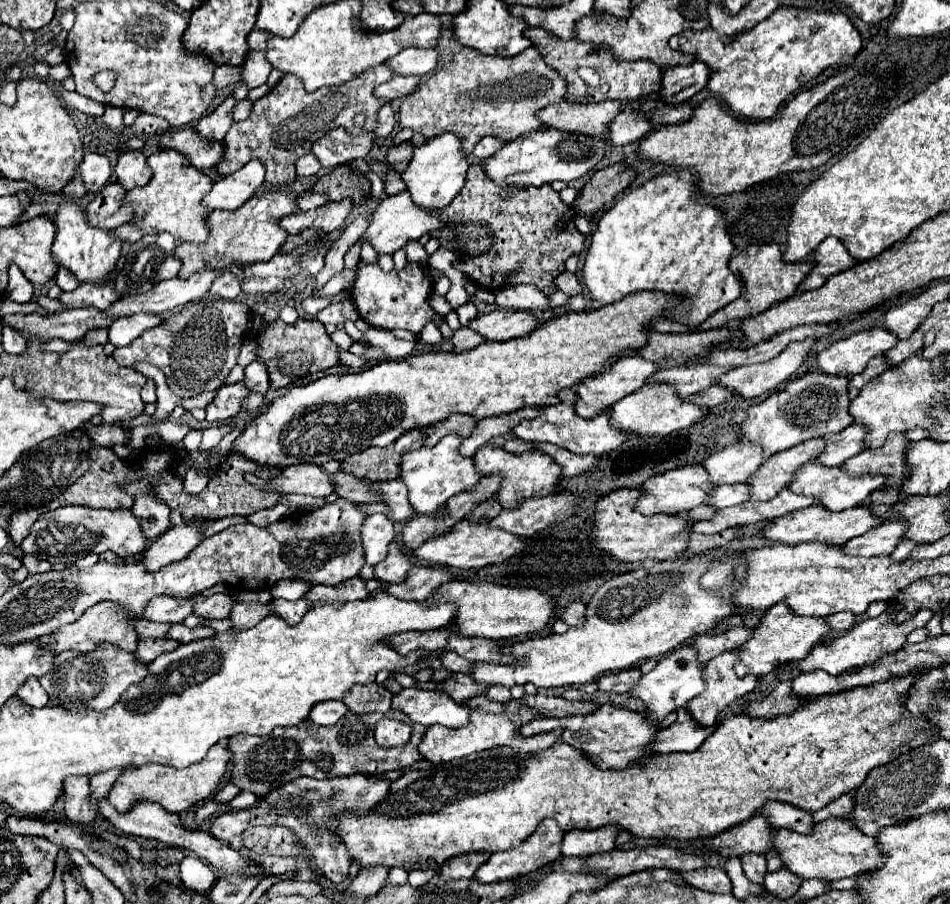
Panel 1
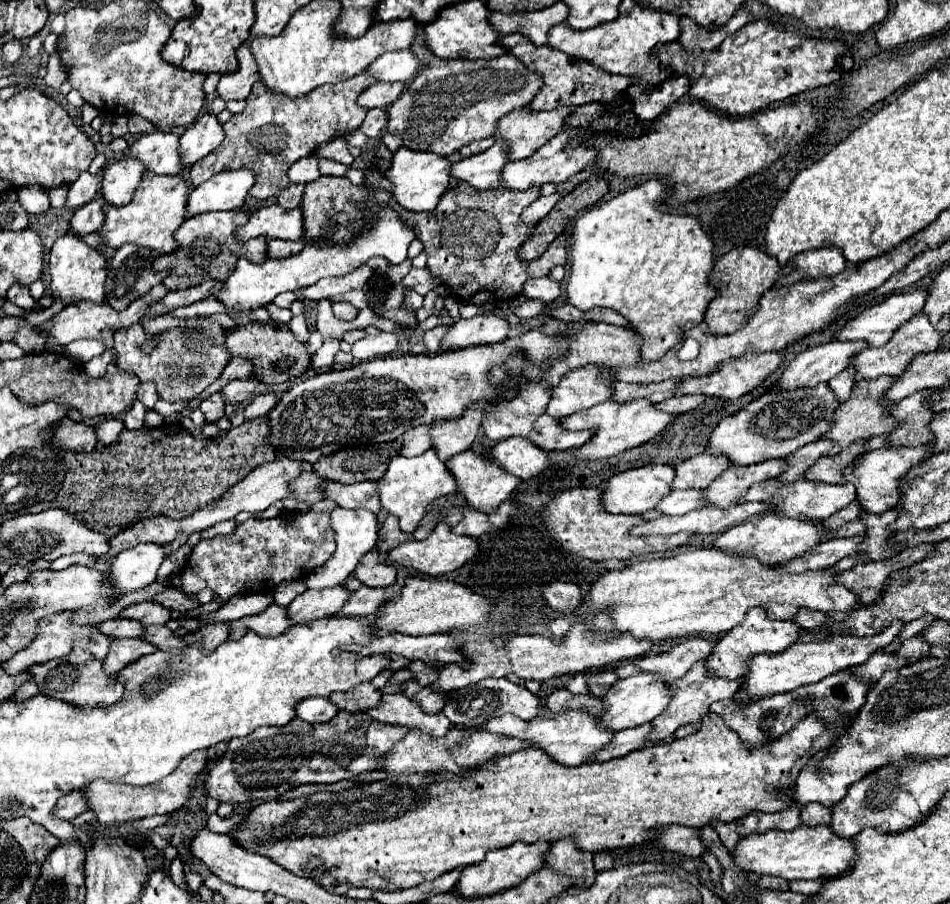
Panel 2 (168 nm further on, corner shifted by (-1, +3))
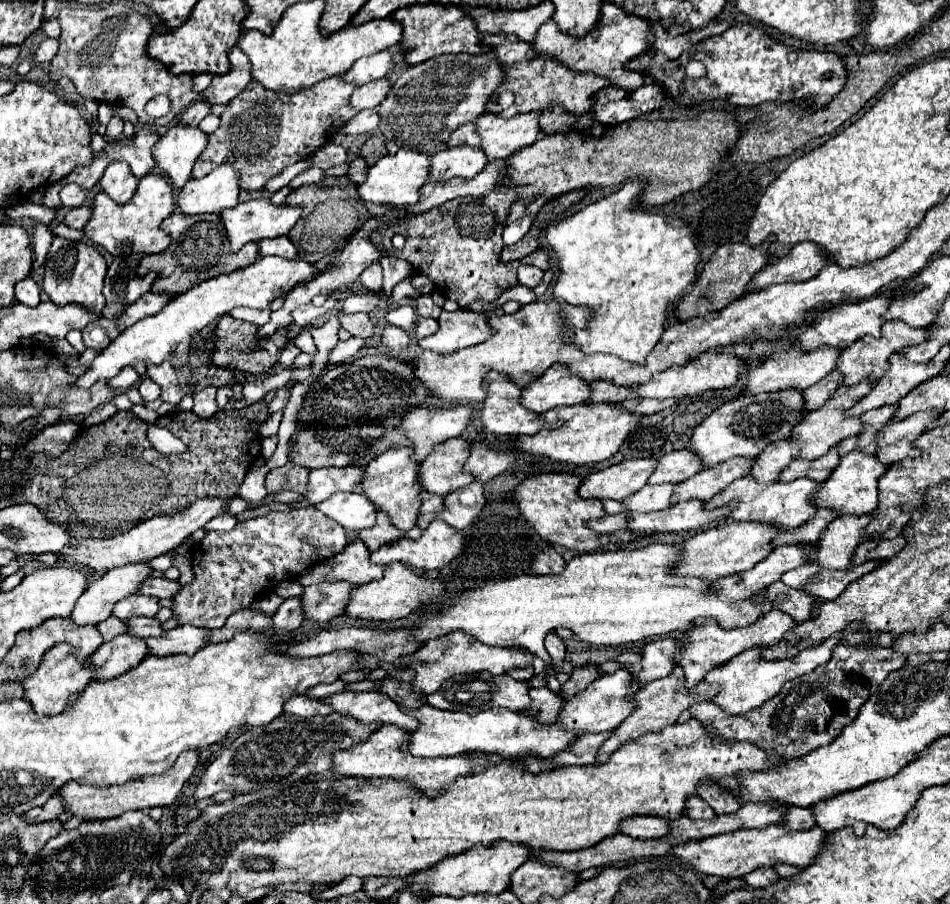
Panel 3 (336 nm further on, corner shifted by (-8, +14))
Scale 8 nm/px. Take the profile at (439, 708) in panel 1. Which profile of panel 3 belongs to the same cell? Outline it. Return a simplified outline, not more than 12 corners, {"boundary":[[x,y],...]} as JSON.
{"boundary":[[339,692],[325,698],[339,714],[361,722],[395,724],[409,732],[407,716],[383,692]]}

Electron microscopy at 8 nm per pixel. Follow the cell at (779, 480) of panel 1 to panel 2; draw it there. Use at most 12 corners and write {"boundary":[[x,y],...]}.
{"boundary":[[788,463],[732,465],[706,489],[704,505],[736,505],[750,485],[778,477]]}

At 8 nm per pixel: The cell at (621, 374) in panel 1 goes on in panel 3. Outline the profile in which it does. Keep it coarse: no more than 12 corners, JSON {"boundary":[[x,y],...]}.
{"boundary":[[553,364],[523,390],[521,404],[535,412],[581,404],[585,380]]}

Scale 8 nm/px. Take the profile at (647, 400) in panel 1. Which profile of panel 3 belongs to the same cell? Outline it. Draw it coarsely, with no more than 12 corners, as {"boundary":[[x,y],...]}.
{"boundary":[[585,402],[543,414],[559,428],[517,438],[557,462],[611,458],[639,426],[621,404]]}

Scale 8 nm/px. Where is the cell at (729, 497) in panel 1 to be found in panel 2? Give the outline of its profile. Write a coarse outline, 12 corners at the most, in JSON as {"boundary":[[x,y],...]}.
{"boundary":[[670,491],[658,501],[662,515],[702,507],[702,491]]}

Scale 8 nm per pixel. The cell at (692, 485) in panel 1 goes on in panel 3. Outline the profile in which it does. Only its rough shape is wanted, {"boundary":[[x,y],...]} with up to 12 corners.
{"boundary":[[655,458],[623,460],[581,482],[581,498],[625,500],[641,490]]}

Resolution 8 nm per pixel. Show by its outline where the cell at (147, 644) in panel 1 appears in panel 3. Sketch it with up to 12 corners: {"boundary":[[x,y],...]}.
{"boundary":[[121,634],[89,660],[105,680],[135,668],[149,648]]}

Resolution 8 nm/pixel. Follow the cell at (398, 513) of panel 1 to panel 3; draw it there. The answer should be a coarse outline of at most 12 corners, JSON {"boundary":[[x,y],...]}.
{"boundary":[[361,466],[319,468],[309,472],[311,504],[335,492],[355,492],[365,470]]}

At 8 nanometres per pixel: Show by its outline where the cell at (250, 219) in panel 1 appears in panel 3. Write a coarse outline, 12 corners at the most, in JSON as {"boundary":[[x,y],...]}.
{"boundary":[[175,212],[173,244],[143,256],[161,274],[153,292],[181,294],[259,258],[257,242],[231,250],[215,212]]}

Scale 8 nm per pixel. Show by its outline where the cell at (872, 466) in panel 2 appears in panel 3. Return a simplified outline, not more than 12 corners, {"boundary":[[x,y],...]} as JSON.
{"boundary":[[853,450],[815,494],[819,508],[871,514],[887,472]]}

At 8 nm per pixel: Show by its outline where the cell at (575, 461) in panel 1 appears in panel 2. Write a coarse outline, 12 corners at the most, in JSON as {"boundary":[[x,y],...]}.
{"boundary":[[522,437],[496,443],[488,457],[522,481],[548,467],[548,453]]}

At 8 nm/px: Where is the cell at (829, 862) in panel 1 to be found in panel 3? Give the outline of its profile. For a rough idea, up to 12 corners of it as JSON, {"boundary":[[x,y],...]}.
{"boundary":[[735,830],[677,846],[697,872],[741,878],[761,866],[807,868],[825,832]]}

